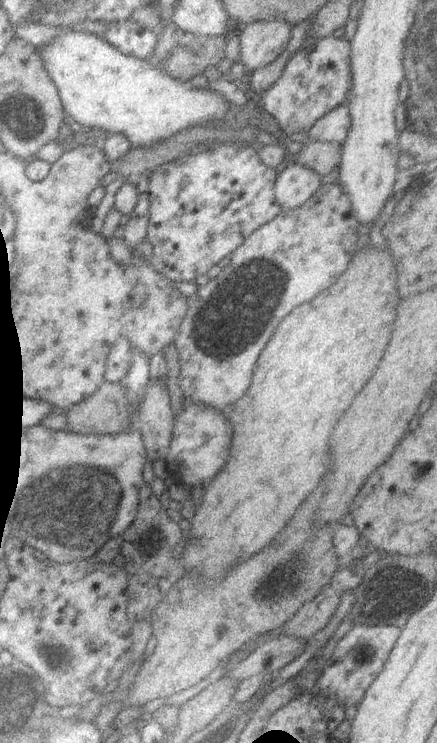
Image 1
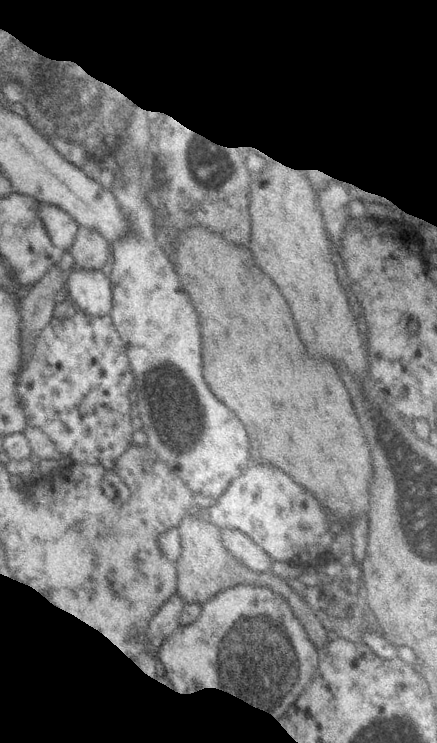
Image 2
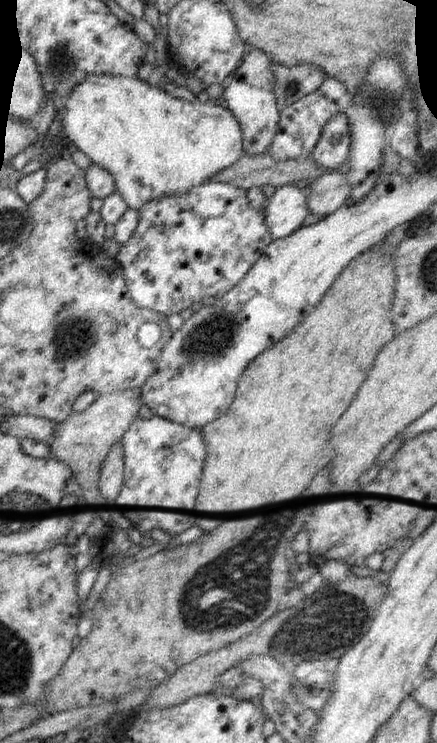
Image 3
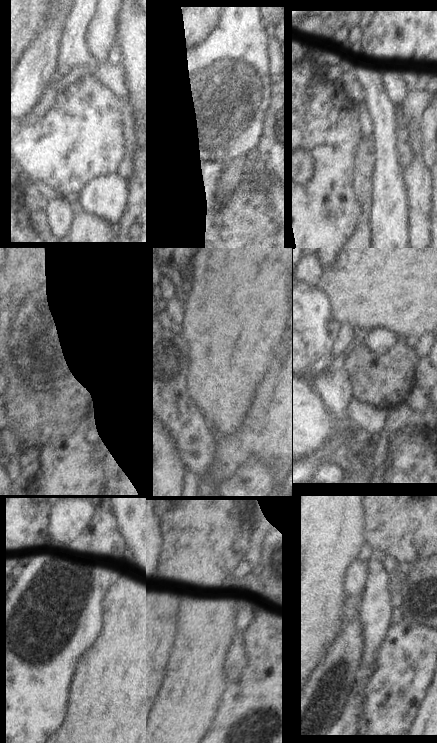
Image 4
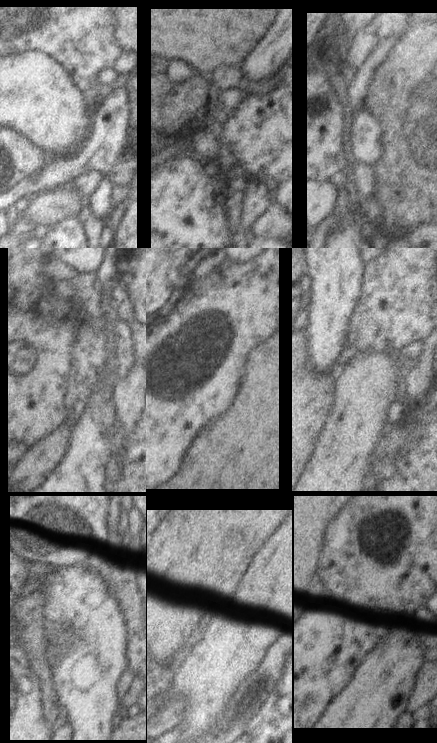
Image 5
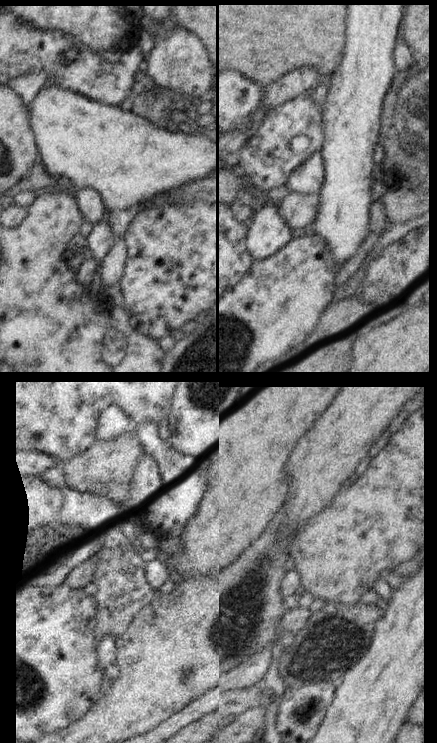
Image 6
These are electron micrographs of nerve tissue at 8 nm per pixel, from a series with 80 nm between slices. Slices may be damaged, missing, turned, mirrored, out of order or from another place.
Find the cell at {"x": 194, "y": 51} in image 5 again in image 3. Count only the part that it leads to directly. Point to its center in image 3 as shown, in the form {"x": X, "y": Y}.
{"x": 343, "y": 23}

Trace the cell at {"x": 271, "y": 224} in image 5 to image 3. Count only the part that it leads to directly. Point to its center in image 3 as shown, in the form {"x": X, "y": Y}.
{"x": 331, "y": 192}

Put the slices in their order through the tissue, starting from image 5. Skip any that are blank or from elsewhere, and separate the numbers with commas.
5, 4, 1, 6, 2, 3

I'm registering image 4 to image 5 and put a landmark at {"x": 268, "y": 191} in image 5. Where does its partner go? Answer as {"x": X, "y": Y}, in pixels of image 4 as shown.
{"x": 71, "y": 201}

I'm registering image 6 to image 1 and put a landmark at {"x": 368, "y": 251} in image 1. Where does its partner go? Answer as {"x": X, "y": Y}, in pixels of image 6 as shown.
{"x": 337, "y": 311}

